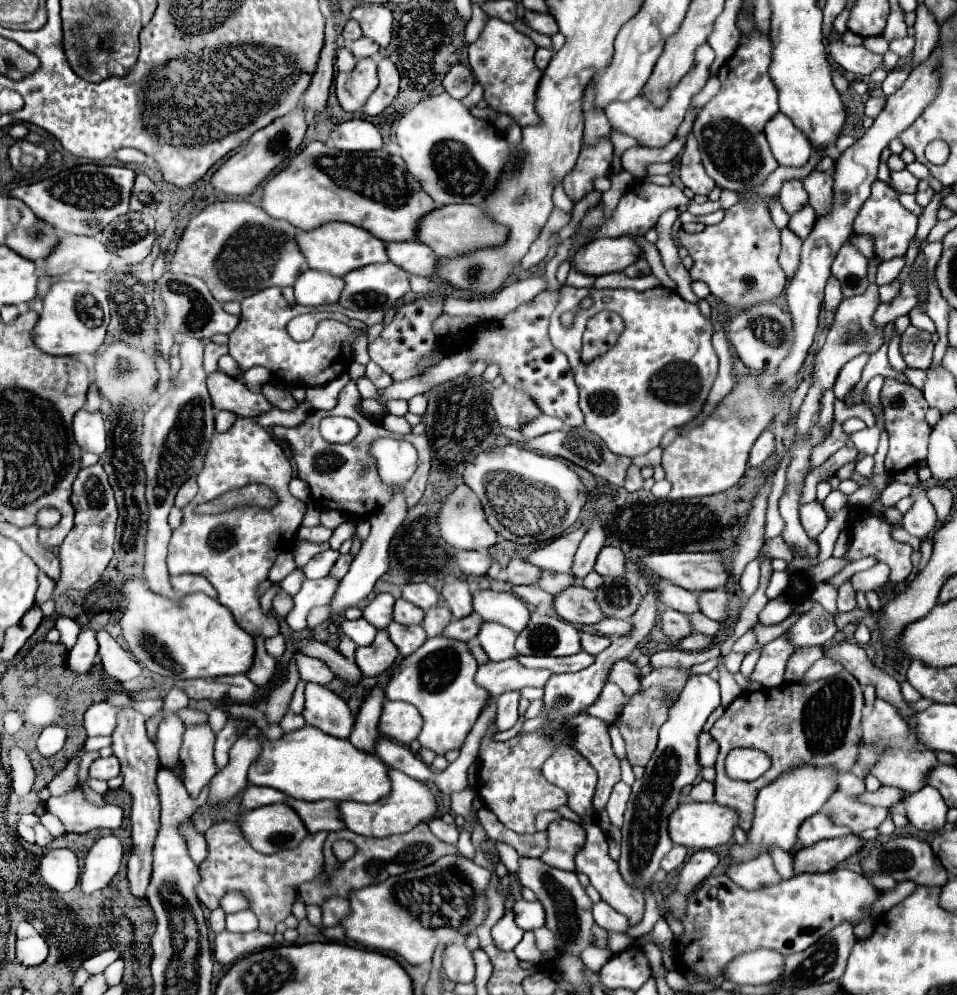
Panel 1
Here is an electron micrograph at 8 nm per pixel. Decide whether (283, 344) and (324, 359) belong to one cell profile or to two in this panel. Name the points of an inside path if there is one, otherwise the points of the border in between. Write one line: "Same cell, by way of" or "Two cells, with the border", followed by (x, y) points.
Same cell, by way of (314, 359)

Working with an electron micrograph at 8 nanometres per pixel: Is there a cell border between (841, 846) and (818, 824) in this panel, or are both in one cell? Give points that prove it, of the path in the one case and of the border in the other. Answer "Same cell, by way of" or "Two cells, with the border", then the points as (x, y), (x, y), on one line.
Two cells, with the border (799, 847), (810, 847), (811, 845), (815, 845), (815, 843), (819, 843), (819, 841), (834, 839), (835, 837), (843, 837), (843, 835), (853, 834)

